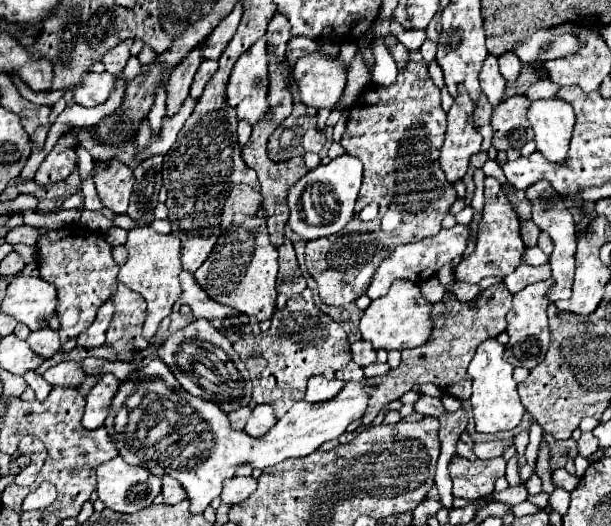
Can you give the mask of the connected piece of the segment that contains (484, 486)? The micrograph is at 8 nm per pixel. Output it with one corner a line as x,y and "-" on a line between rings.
454,457
450,461
450,477
454,483
454,497
480,499
494,491
494,481
506,471
506,461
502,457
488,461
468,461
464,457

